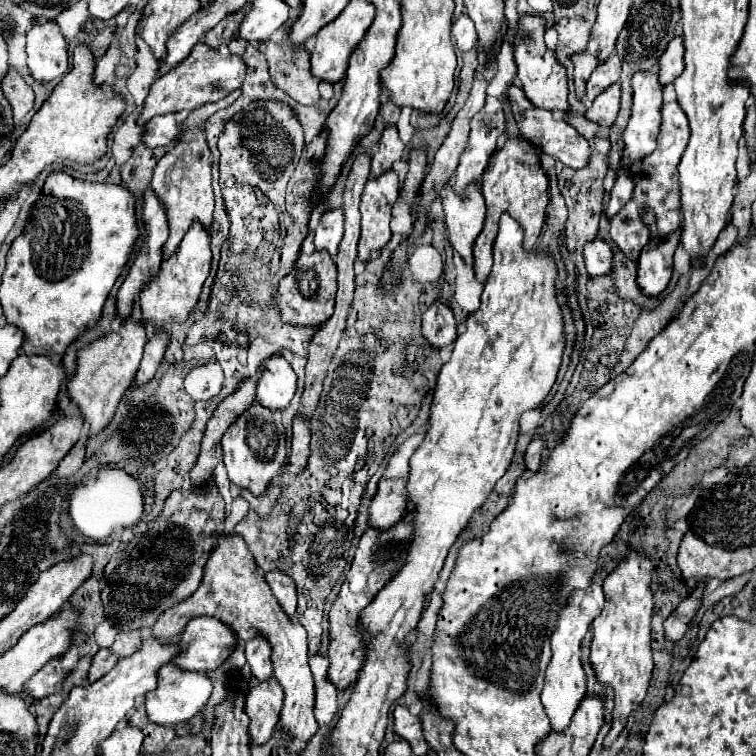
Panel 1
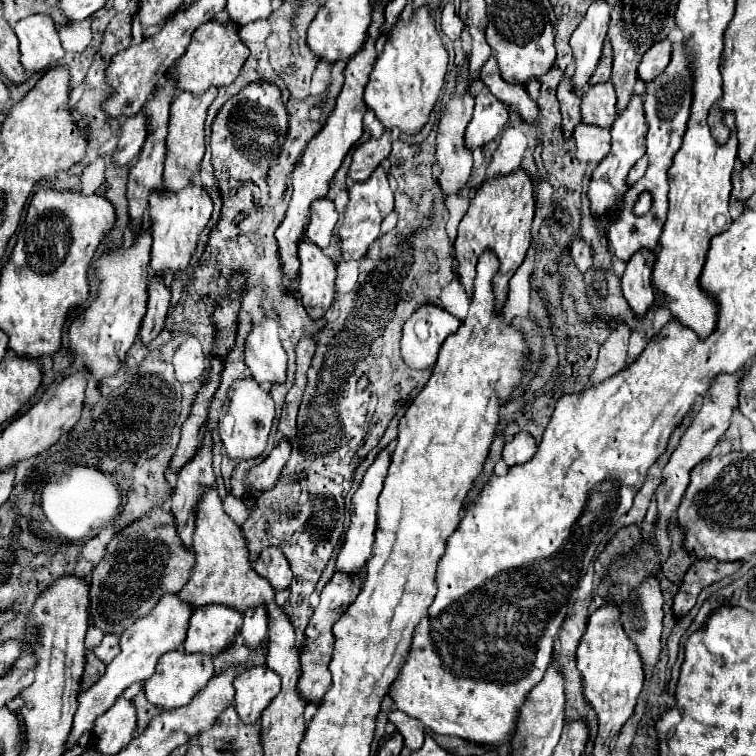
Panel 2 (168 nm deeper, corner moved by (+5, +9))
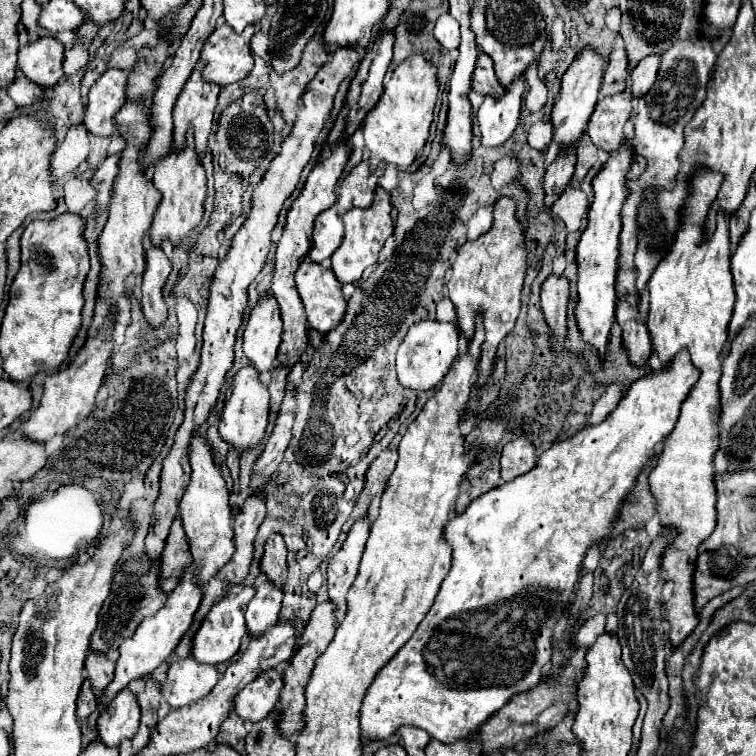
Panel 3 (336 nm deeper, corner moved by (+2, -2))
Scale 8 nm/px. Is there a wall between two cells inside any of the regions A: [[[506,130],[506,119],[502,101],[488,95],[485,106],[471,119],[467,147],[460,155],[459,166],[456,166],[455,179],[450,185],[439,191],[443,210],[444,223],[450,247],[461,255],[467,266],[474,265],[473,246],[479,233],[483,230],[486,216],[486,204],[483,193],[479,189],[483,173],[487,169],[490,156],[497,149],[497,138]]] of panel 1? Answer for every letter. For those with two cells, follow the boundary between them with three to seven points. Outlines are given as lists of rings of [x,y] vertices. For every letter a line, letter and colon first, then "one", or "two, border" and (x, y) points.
A: two, border (451, 184), (457, 193), (461, 193), (472, 182), (478, 184)

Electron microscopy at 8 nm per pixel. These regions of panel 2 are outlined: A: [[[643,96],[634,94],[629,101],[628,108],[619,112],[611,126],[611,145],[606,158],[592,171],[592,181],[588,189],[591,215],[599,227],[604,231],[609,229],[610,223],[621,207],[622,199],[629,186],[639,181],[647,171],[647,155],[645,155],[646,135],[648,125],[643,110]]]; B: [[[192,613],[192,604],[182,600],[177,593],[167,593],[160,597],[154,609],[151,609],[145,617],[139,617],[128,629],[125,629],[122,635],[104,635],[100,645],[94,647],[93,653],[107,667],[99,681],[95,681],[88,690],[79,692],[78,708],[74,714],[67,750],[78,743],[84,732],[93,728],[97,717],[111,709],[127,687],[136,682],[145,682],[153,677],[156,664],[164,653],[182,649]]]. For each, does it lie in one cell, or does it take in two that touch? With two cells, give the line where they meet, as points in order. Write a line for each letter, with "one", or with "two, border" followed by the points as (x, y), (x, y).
A: two, border (644, 153), (629, 169), (626, 177), (629, 185)
B: two, border (119, 636), (119, 652), (107, 666)

